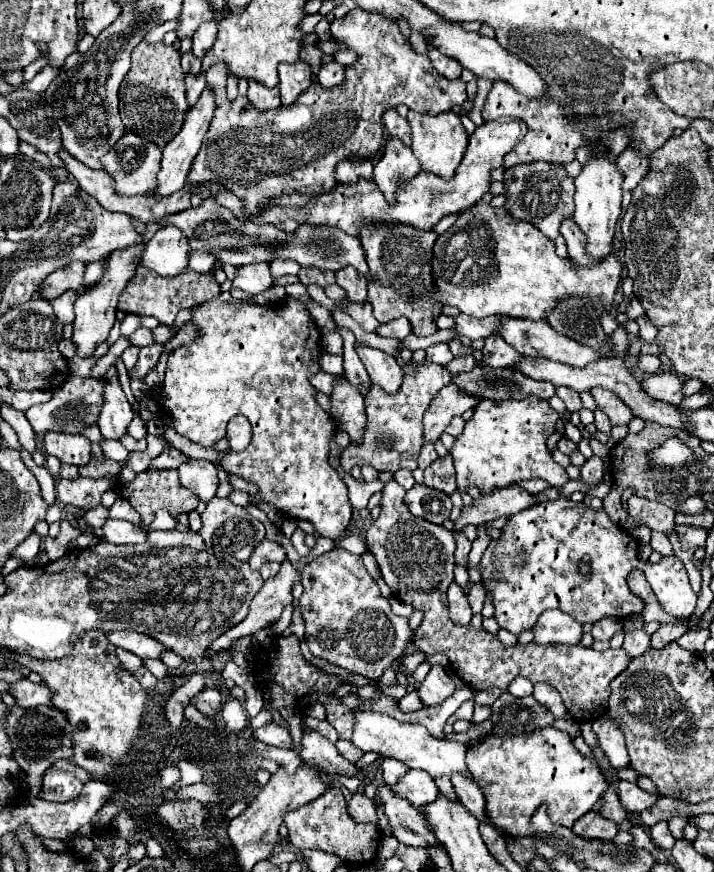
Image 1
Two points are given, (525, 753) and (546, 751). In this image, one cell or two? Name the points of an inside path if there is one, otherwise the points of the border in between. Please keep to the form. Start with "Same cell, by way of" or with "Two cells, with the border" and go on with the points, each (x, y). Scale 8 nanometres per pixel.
Same cell, by way of (535, 748)

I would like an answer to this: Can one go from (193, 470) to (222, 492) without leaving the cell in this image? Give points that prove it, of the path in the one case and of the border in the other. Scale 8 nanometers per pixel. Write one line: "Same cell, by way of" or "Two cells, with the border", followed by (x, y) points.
Two cells, with the border (216, 466), (219, 478), (219, 486), (216, 492), (217, 497)

